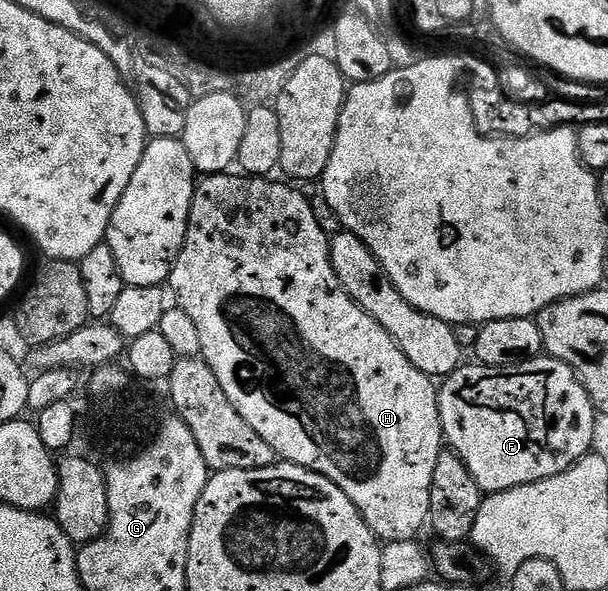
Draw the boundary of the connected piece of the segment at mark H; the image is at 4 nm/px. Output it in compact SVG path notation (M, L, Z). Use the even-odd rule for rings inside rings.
M234 174L208 175L197 180L190 206L186 240L168 280L169 290L172 295L174 290L174 295L178 298L175 299L177 306L182 307L188 317L192 317L192 322L200 332L201 358L205 359L212 373L216 373L220 389L228 393L228 401L236 405L240 417L244 417L244 421L248 421L248 425L252 425L252 429L256 429L256 433L260 433L260 437L264 437L268 445L272 445L279 460L320 473L332 480L337 487L344 489L344 493L348 493L348 501L356 505L356 509L379 540L391 543L418 539L418 530L425 528L430 518L432 472L435 471L436 461L444 450L438 404L439 388L435 380L420 373L420 369L416 369L416 365L412 365L412 361L404 357L394 338L380 324L372 321L372 317L368 317L368 313L364 313L364 309L360 309L360 305L356 305L356 301L352 301L350 294L340 285L336 269L332 269L330 260L331 236L326 235L324 229L320 229L316 213L312 213L309 198L305 194L302 196L294 188L297 186L286 181L277 183L277 178L274 177Z

